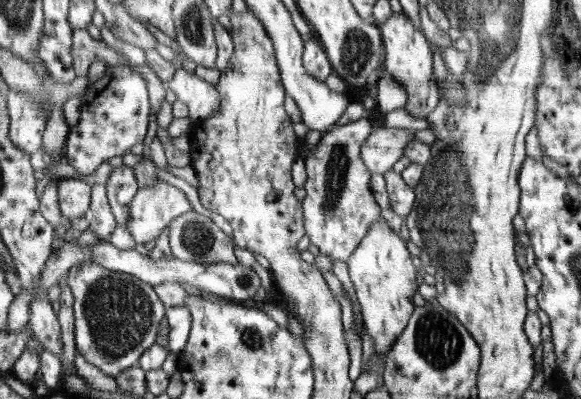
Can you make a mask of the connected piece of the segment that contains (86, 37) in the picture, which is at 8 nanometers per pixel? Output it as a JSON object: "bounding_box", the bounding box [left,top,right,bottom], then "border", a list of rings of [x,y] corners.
{"bounding_box":[71,30,125,76],"border":[[[73,30],[72,41],[71,54],[75,76],[87,76],[89,68],[97,60],[106,61],[111,66],[125,64],[122,55],[104,42],[93,39],[86,30]]]}

